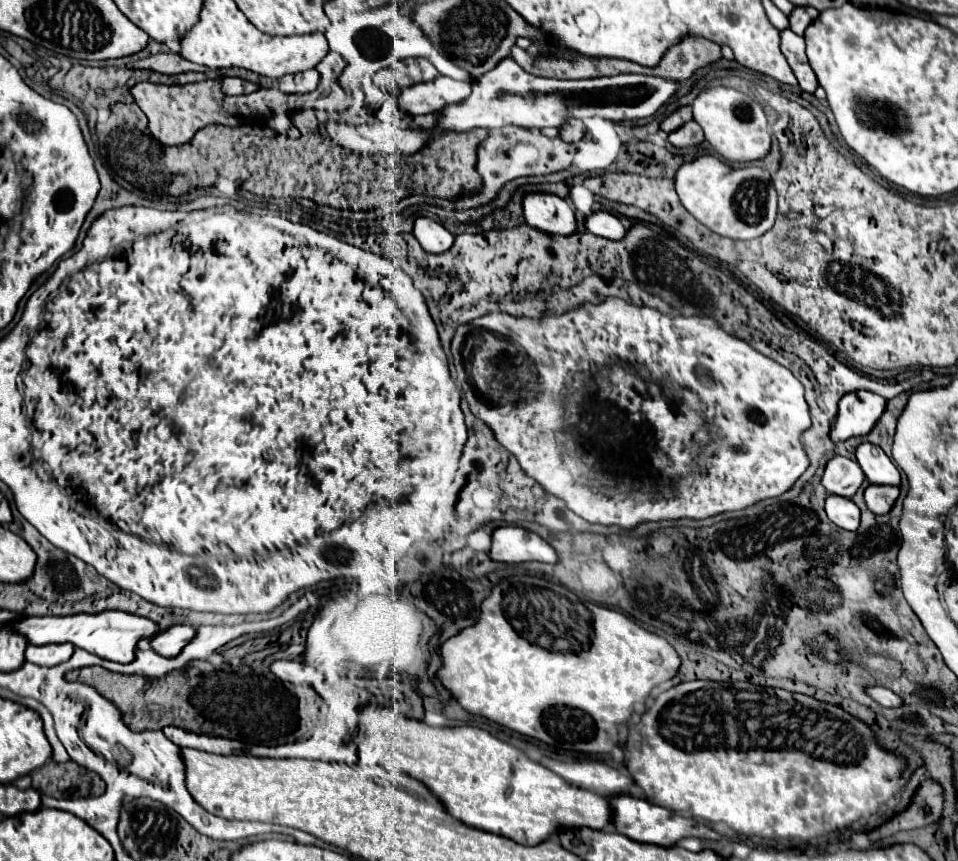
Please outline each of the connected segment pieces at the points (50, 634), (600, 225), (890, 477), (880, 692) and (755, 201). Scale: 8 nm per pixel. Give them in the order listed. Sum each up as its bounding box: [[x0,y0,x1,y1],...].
[[9,610,161,664],[585,212,627,240],[857,442,899,486],[867,688,903,708],[675,154,777,240]]

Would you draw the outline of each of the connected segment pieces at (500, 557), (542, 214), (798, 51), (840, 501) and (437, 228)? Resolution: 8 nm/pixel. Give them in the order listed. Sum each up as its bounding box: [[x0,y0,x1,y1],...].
[[489,526,555,564],[523,194,577,236],[781,30,819,94],[825,496,859,530],[413,218,455,254]]

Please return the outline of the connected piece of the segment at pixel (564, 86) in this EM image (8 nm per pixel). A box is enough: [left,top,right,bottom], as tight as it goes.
[437,56,679,132]

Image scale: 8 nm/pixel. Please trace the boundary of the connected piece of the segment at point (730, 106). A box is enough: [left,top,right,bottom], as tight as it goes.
[693,86,771,164]

